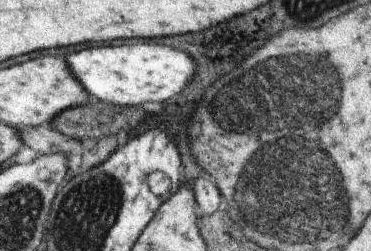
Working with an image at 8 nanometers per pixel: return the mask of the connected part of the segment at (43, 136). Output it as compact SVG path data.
M51 123L41 124L35 128L19 129L23 144L43 155L58 154L65 157L83 156L83 146L80 139L62 134Z

